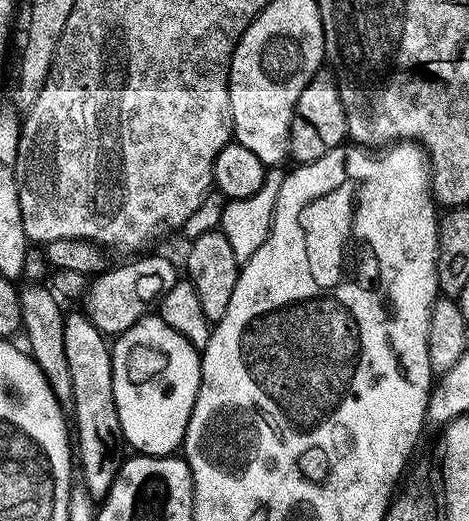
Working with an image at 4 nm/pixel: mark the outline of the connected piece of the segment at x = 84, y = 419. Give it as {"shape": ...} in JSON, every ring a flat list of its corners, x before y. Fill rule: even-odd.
{"shape":[[68,312,64,325,65,355,71,373,71,407,75,409,73,423,77,425,77,455,83,458,85,486,92,499,107,498,113,481,119,475,121,456,125,451,123,430,113,401,113,377,110,344,102,331,97,330,84,312],[120,454,120,455,119,455]]}

